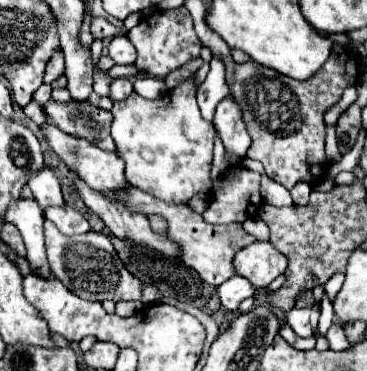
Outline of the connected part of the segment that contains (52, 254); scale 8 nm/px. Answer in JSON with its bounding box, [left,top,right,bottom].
[44,220,142,302]

